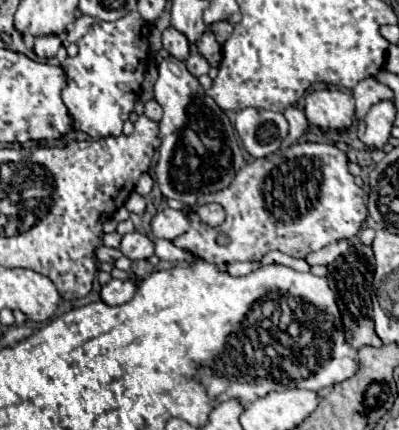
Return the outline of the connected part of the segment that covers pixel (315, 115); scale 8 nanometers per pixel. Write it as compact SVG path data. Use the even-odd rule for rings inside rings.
M320 89L306 93L304 115L312 125L318 127L348 127L354 115L354 97L340 89Z

